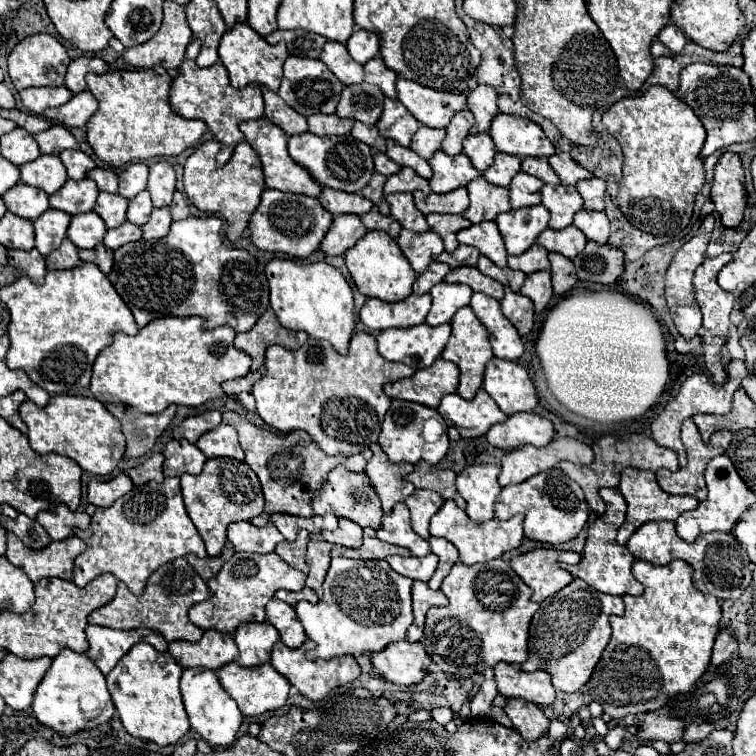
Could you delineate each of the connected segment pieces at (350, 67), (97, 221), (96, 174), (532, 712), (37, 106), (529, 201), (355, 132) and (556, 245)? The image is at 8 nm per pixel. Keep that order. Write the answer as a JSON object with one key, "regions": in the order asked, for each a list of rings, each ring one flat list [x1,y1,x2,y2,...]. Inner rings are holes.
{"regions":[[[327,41,321,61,327,65,327,69,343,83,343,85,355,85,363,81,363,67,351,59,347,53,347,47,337,41]],[[89,211,89,213,79,213,73,217,67,237,79,249,91,249,103,241,105,231,107,231,105,221,95,211]],[[91,169,87,171,87,177,93,179,99,187,99,191,107,191,107,193,117,193,117,175,109,169]],[[507,699,507,705,503,707,503,711,513,721,513,727,519,731,523,739,533,741,535,737,541,737,543,733,547,733,549,719,537,705,527,703,523,699]],[[61,85,61,87,29,87,29,89,19,91,19,95,21,95,23,105,31,113,37,113,37,115,41,115,49,107,61,107,63,103,67,103,73,97,73,93,65,85]],[[517,173,509,185,511,189,511,207,521,209,521,207,533,207,541,203,541,187,543,181,537,177,531,177,529,173]],[[355,123,351,129,351,135,363,143,367,143,369,147,377,149,377,151,385,151,385,139,379,135,379,131,375,129,375,125,363,125,363,123]],[[569,225,561,231,545,229,543,233,539,233,537,243,543,245,547,251,555,251,555,253,561,253,561,255,573,259,577,253,583,251,587,237,575,225]]]}

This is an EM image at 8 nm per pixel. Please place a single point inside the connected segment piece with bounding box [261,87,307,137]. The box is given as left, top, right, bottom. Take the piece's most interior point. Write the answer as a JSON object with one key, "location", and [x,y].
{"location":[276,110]}

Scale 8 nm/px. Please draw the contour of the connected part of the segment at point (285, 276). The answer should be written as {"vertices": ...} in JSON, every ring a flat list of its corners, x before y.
{"vertices":[[271,259,265,267,271,287,271,307,287,329,305,331,309,337,327,339,337,353,345,355,353,335,353,291,339,269,327,263,295,263,289,259]]}

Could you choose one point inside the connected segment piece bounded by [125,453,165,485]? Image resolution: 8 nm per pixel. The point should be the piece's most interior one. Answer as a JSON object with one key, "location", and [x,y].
{"location":[151,470]}

